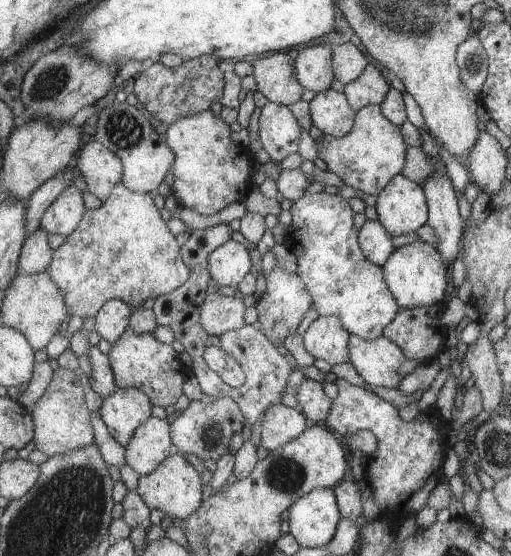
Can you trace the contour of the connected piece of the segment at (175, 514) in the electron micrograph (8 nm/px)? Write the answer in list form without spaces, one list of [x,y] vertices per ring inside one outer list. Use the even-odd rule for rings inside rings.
[[[177,452],[151,474],[140,476],[136,491],[150,510],[161,510],[165,515],[182,521],[201,506],[201,478],[195,468],[189,466],[189,462]]]

